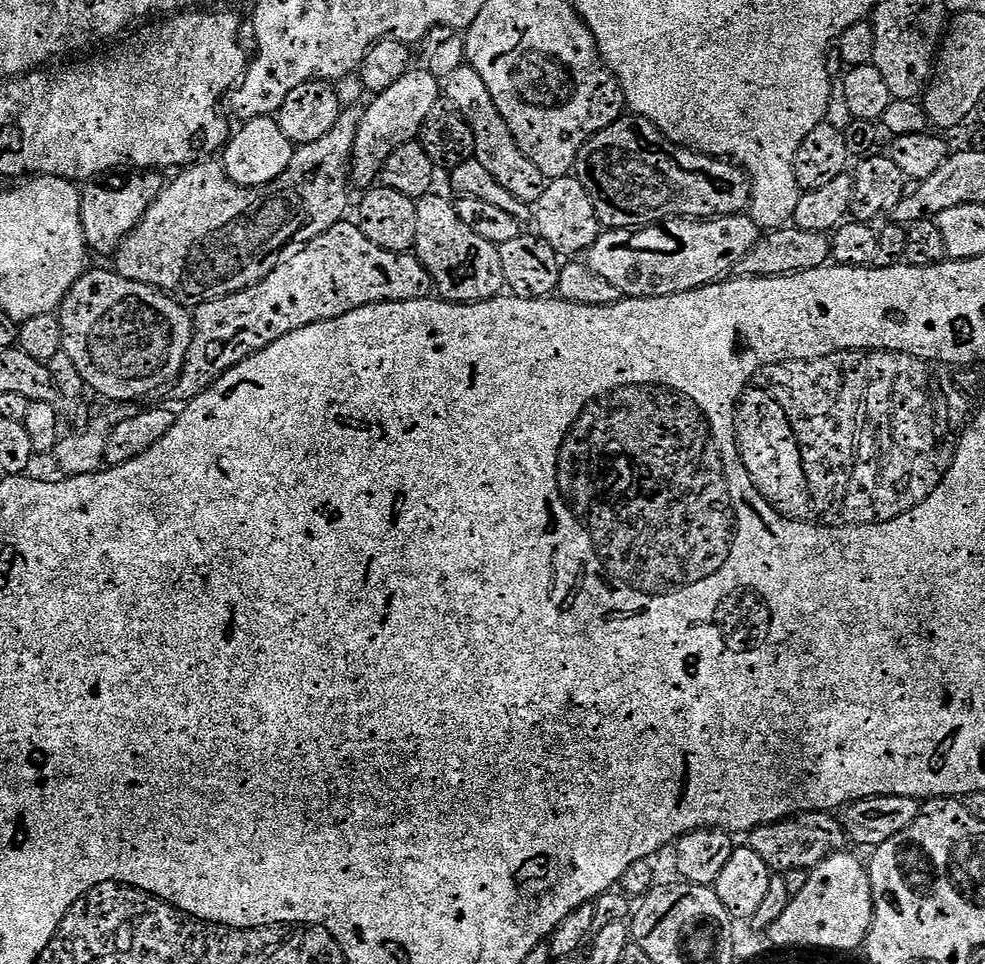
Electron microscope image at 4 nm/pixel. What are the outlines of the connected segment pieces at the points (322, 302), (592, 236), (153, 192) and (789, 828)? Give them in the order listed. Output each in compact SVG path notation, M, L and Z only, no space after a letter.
M341 222L314 238L297 252L284 259L264 280L259 280L241 292L223 296L217 300L205 300L194 312L194 327L190 350L184 359L179 376L174 381L176 396L181 402L200 396L226 370L253 352L270 346L278 338L290 334L307 324L319 320L338 318L350 310L358 310L371 304L386 302L410 302L427 300L433 295L432 275L424 269L424 264L412 252L391 252L374 246L366 234L362 234L359 223Z
M572 174L548 180L542 190L542 198L538 198L531 212L536 219L535 235L564 258L579 257L576 256L579 252L580 255L587 253L602 231L594 202L590 202L590 194L586 194L586 186L582 186L582 182L578 182Z
M113 170L92 177L80 188L82 230L93 253L101 252L108 257L115 253L158 198L162 187L160 176L156 170Z
M801 812L752 829L747 833L746 844L769 868L780 874L788 874L791 868L815 868L832 853L841 851L845 847L846 837L835 815L827 812Z

